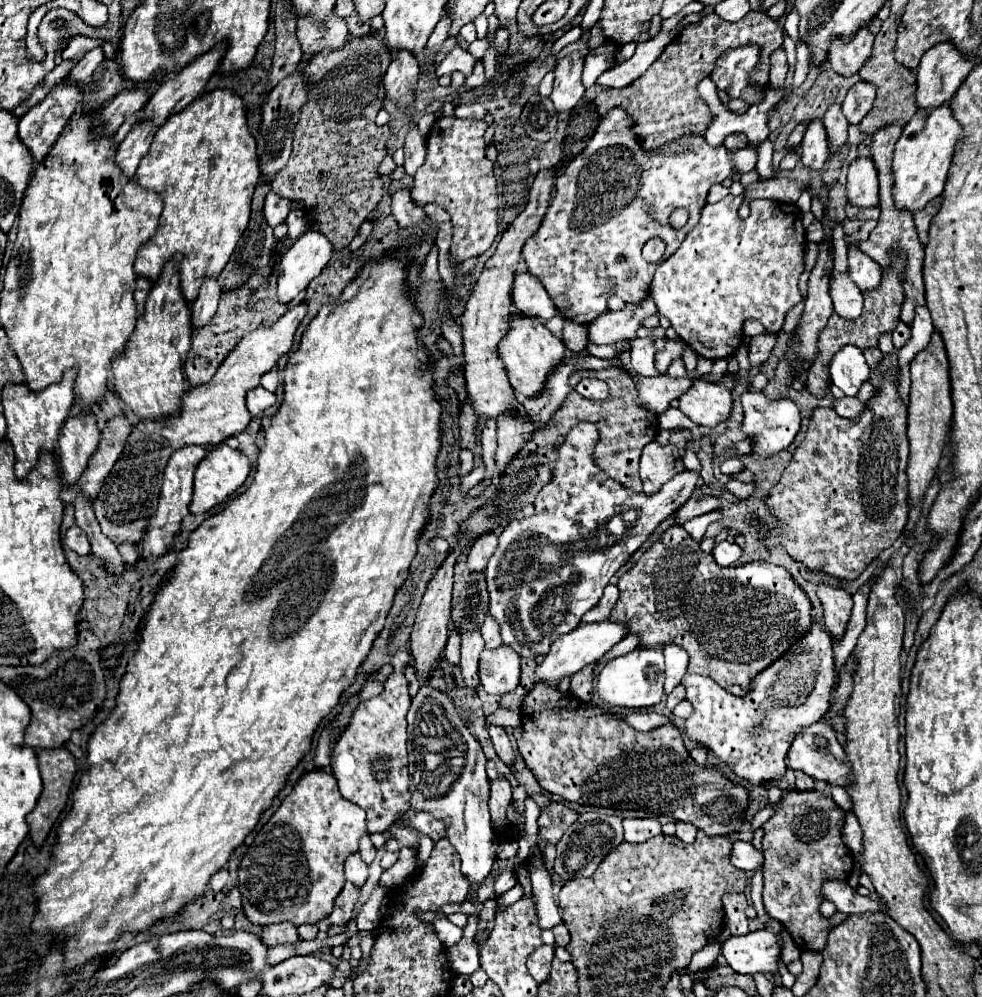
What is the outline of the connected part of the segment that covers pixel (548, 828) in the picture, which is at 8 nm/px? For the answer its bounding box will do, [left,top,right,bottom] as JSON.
[538,801,578,851]

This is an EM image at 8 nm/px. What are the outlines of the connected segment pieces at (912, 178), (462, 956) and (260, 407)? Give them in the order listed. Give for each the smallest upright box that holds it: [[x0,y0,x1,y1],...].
[[894,103,962,211],[448,915,478,975],[246,387,276,415]]

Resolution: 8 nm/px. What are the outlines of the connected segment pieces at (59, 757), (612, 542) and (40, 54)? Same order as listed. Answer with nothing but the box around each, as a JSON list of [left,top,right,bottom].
[[26,747,76,847],[486,423,698,657],[26,23,46,61]]

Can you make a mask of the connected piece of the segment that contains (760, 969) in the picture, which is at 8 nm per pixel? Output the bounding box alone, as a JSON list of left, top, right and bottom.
[720,921,782,975]

